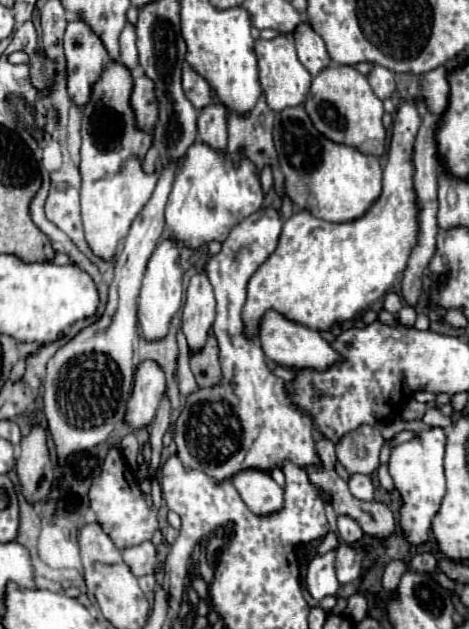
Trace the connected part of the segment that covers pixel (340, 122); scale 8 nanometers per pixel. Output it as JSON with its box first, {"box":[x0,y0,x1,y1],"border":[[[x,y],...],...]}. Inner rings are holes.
{"box":[304,66,386,156],"border":[[[352,66],[324,68],[314,80],[304,108],[318,132],[328,140],[358,148],[362,154],[382,156],[386,148],[386,130],[382,124],[382,100],[374,96],[368,78],[356,72]]]}

